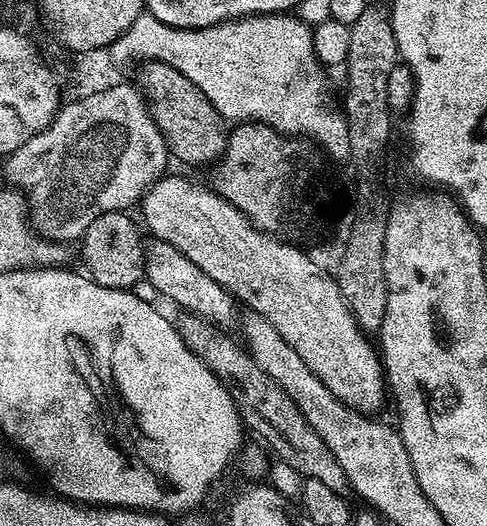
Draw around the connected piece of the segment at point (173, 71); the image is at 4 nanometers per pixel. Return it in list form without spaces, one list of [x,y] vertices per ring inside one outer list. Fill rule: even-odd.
[[[149,62],[137,72],[135,85],[143,91],[148,113],[170,147],[174,158],[190,166],[204,166],[215,163],[228,143],[225,119],[210,104],[210,100],[171,62]]]

